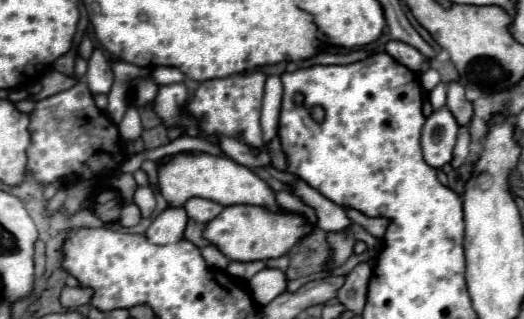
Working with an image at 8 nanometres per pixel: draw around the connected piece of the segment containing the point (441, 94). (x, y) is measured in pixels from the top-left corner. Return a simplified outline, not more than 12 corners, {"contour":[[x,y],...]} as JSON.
{"contour":[[439,85],[429,93],[435,111],[445,105],[447,85]]}

